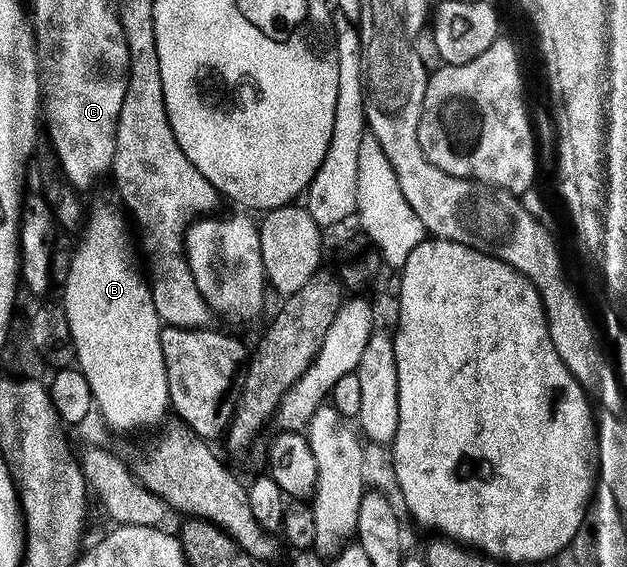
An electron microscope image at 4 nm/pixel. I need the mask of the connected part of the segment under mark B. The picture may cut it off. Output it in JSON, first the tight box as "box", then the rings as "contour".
{"box":[60,201,169,433],"contour":[[[98,201],[94,206],[89,206],[82,225],[86,225],[82,229],[82,238],[79,239],[78,246],[73,246],[70,270],[61,286],[60,306],[65,311],[68,327],[71,328],[77,368],[88,381],[97,412],[102,412],[103,419],[112,428],[130,433],[133,429],[146,429],[149,425],[156,424],[168,413],[169,381],[166,378],[164,353],[161,351],[161,331],[164,325],[158,320],[150,281],[140,268],[135,242],[134,245],[130,242],[130,233],[122,218],[123,210],[115,205],[110,201]]]}

